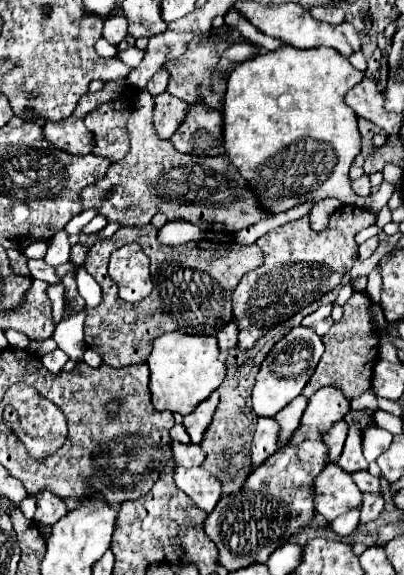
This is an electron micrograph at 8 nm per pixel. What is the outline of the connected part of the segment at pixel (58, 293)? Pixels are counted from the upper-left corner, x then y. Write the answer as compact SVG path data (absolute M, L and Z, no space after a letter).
M47 290L49 300L53 302L53 322L59 322L63 318L63 290Z

